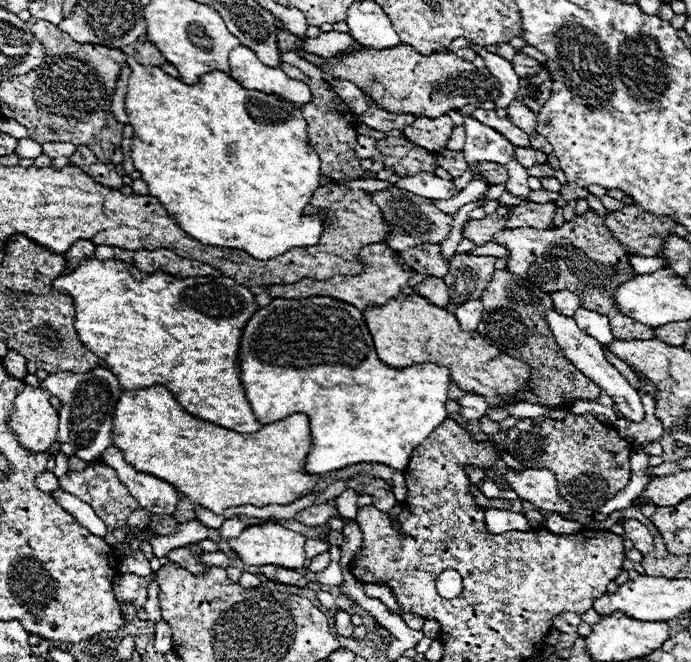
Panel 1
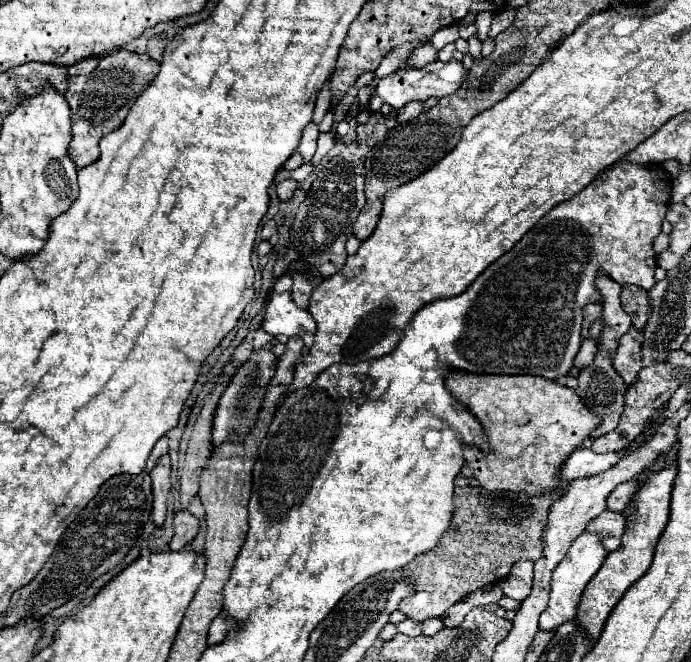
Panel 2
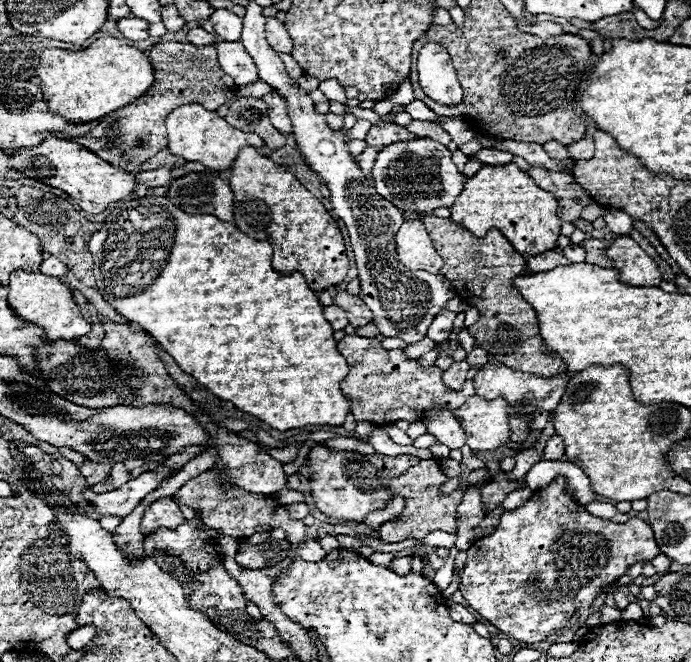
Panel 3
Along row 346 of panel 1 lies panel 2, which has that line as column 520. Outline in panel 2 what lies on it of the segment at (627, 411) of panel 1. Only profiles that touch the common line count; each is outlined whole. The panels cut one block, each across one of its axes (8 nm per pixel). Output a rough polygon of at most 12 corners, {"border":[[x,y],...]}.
{"border":[[514,564],[502,594],[522,602],[532,590],[534,564]]}

